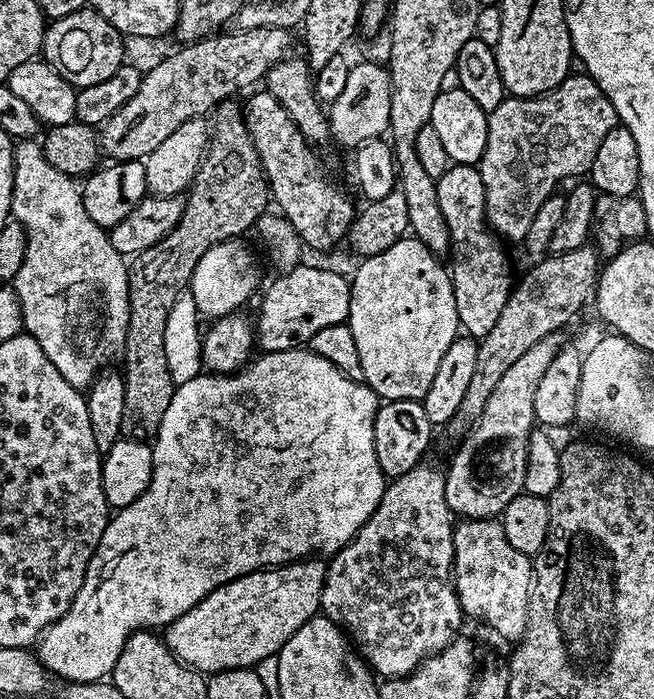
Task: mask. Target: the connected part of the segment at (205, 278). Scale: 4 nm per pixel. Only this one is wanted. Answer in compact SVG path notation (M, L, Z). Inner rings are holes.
M240 238L223 240L221 244L208 248L206 254L202 254L198 266L194 266L190 291L196 303L196 310L201 317L219 318L239 313L243 309L240 307L252 295L253 297L257 295L261 287L260 268L256 265L255 254L243 244L244 242ZM256 287L258 287L257 292Z

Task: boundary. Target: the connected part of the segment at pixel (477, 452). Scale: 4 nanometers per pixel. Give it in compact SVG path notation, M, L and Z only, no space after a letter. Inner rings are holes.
M551 332L542 342L534 342L522 358L517 358L506 370L498 386L494 386L494 394L490 394L490 402L486 406L479 419L471 425L468 437L461 444L452 460L452 465L447 465L444 478L444 489L446 490L446 502L453 514L470 520L487 520L499 517L514 502L516 496L524 492L526 482L526 466L528 465L528 440L532 436L538 421L534 414L534 393L538 390L538 382L542 382L542 374L550 370L550 362L560 353L562 347L560 332Z

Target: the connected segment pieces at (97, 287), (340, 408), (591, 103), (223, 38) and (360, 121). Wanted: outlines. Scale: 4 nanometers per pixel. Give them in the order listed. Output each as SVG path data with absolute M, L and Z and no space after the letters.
M39 139L15 145L11 219L24 227L28 245L14 281L20 299L23 331L46 350L58 374L70 386L87 389L105 367L108 352L119 353L128 337L129 265L110 246L107 231L86 214L77 181L46 162Z
M304 346L281 352L266 352L234 372L201 374L190 378L190 382L175 385L170 407L162 417L162 426L158 426L158 434L151 441L150 486L137 500L130 502L130 506L119 509L109 519L70 610L66 610L58 622L51 624L38 641L41 663L61 680L74 683L103 681L111 677L114 662L118 662L118 654L122 654L122 646L126 646L126 638L130 638L130 634L141 630L160 630L173 624L179 616L186 614L186 610L198 606L198 602L202 602L202 598L206 598L206 594L218 586L251 572L259 572L262 568L278 568L281 564L295 564L298 560L309 558L328 558L341 552L356 537L358 530L362 530L370 514L378 510L378 502L386 487L386 477L378 466L378 454L374 446L376 415L380 412L381 403L371 386L346 378L346 374L342 374L334 362L326 362L326 358Z
M569 75L553 92L546 92L543 96L509 95L487 115L489 137L478 167L482 184L486 186L488 222L505 241L523 242L530 230L530 222L534 222L534 214L538 214L538 206L559 189L556 187L563 180L583 177L580 175L591 169L598 146L602 146L606 134L618 126L616 111L610 98L602 94L598 82L594 82L591 76Z
M286 28L224 30L187 46L180 46L177 52L170 53L165 60L158 61L152 69L143 73L137 93L99 129L98 139L103 155L113 161L143 160L169 134L174 134L174 130L178 130L182 122L190 122L190 118L195 116L207 117L216 105L235 97L239 88L251 89L256 86L251 84L256 84L259 80L261 83L275 64L293 55L291 35L293 33Z
M369 62L352 64L350 78L346 78L346 86L342 94L330 106L327 113L331 135L336 136L340 144L345 144L348 150L355 149L357 144L367 140L383 137L388 132L390 122L390 98L392 97L392 77L382 64Z

